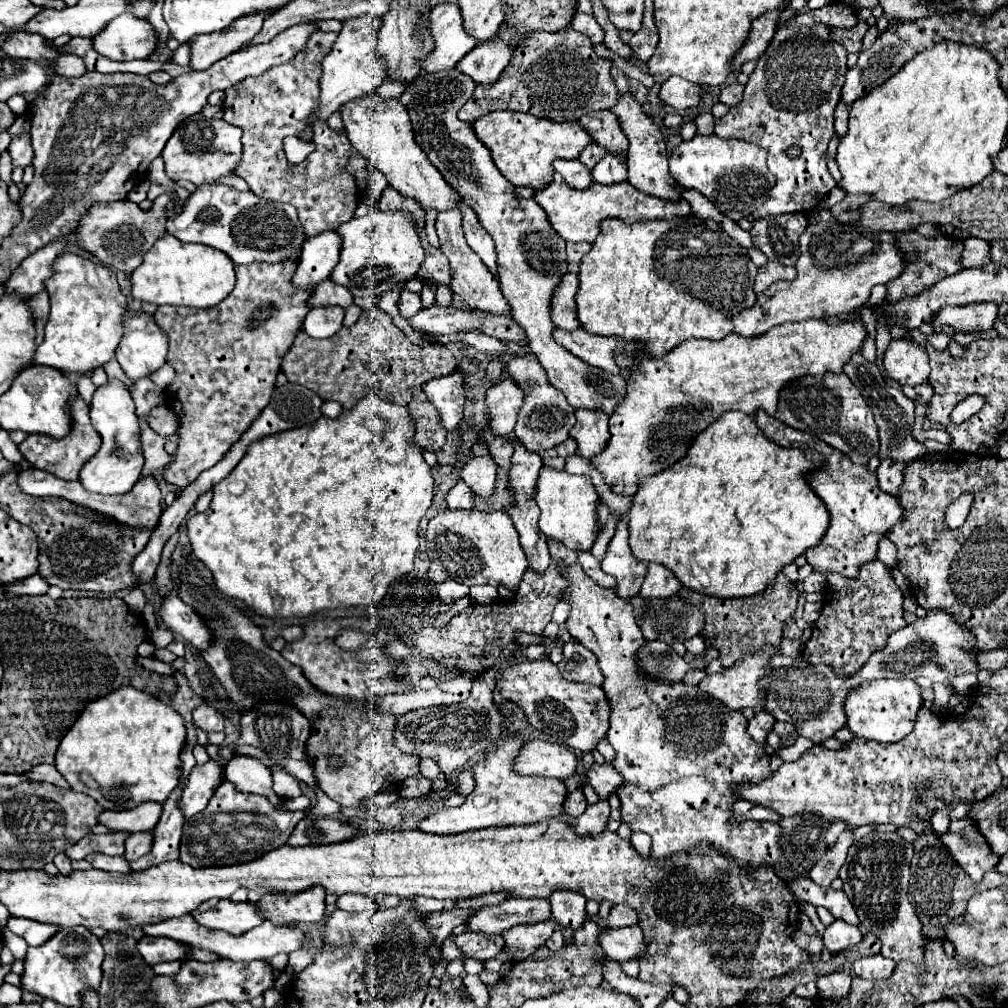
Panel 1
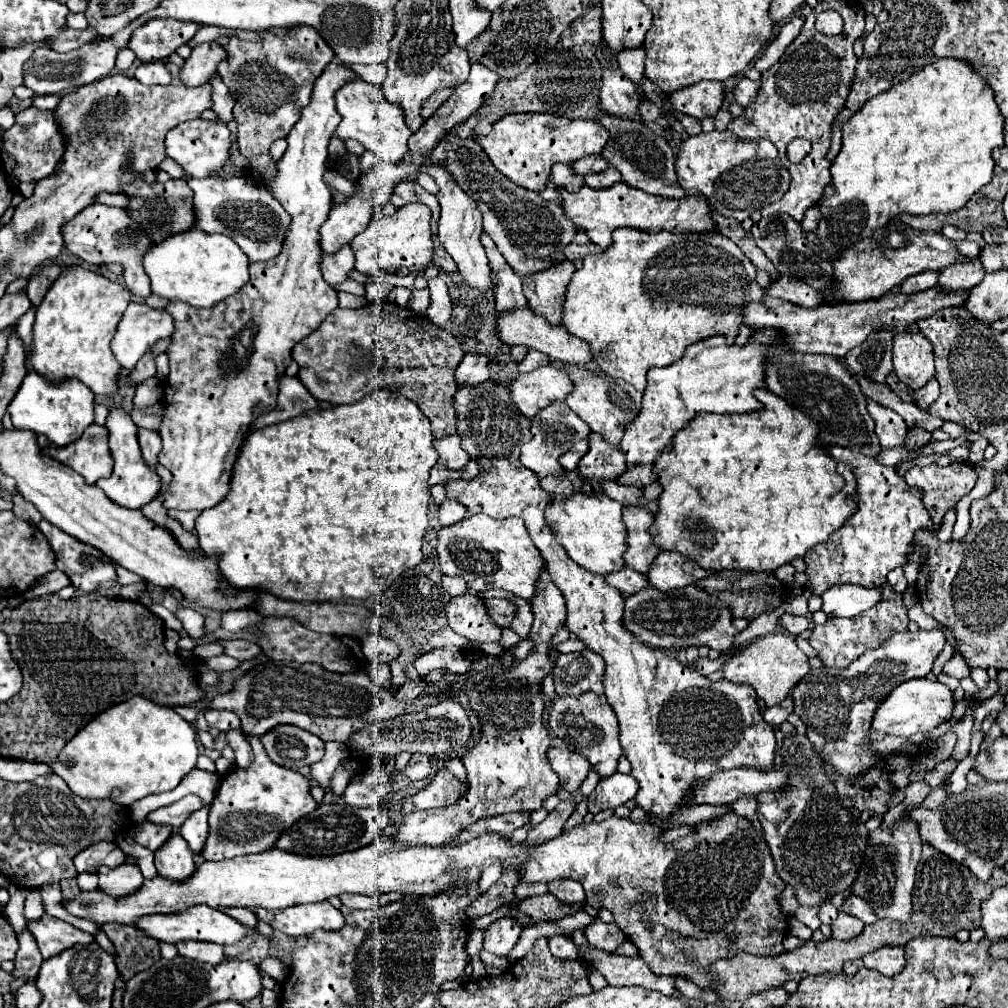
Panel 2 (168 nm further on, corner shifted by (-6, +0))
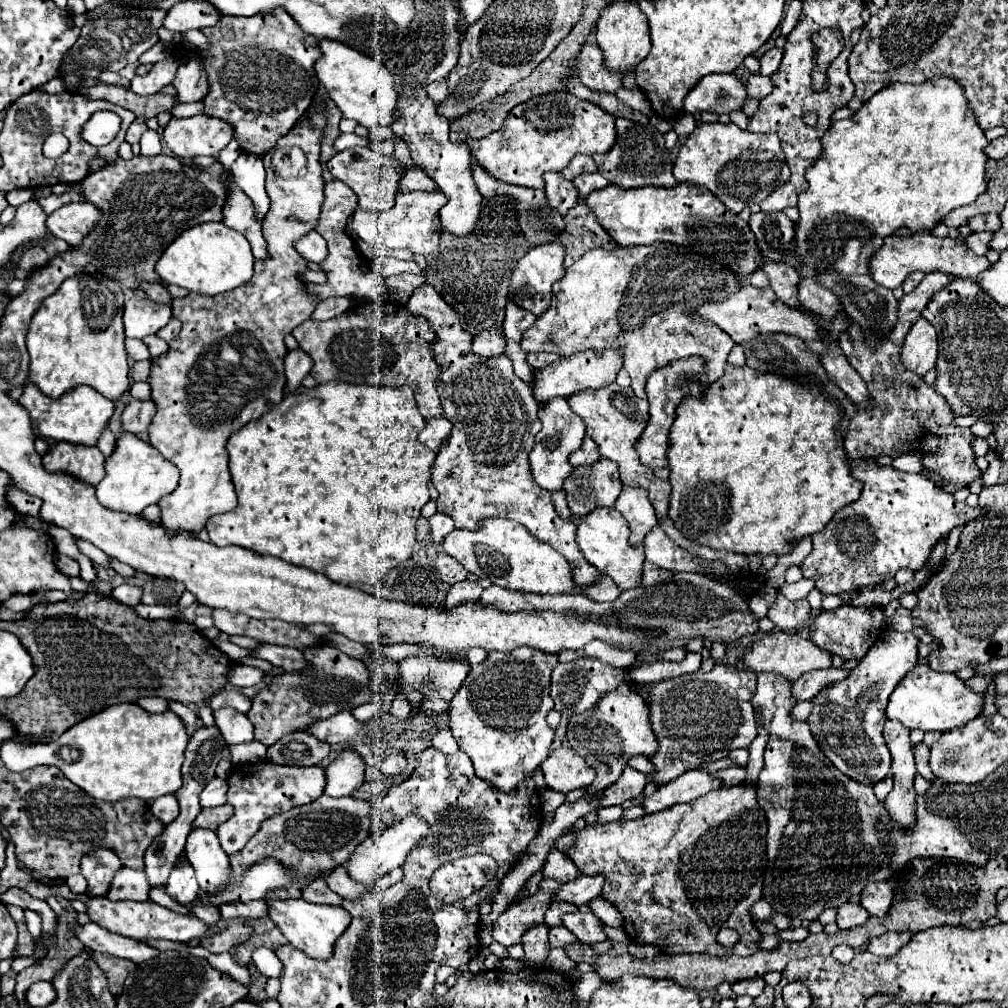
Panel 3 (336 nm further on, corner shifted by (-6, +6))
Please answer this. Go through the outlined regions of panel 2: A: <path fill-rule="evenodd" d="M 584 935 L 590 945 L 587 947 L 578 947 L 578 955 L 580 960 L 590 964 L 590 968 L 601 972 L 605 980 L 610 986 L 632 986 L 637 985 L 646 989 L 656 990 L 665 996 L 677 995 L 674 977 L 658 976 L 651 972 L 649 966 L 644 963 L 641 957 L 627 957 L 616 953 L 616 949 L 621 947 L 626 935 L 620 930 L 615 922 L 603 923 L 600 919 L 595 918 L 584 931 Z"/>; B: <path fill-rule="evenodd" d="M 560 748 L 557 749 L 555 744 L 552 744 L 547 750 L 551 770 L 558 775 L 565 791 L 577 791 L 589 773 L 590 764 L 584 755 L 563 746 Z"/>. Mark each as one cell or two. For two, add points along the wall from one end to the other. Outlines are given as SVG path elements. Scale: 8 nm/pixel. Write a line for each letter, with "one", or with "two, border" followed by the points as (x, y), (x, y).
A: two, border (590, 945), (602, 948), (605, 951), (615, 952)
B: one

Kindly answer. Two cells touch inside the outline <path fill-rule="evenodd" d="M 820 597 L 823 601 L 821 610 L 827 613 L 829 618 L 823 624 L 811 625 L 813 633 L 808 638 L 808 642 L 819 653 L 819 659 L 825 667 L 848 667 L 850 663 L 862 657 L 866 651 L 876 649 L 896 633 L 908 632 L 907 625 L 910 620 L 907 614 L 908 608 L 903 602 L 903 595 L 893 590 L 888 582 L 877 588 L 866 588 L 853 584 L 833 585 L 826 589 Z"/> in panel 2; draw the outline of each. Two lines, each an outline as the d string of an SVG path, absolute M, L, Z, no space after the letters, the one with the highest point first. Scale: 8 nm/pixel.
M888 582L876 589L880 591L881 600L872 609L867 609L856 617L832 616L827 618L823 624L811 625L813 633L808 638L808 642L819 653L819 659L825 667L848 667L850 663L862 657L866 651L876 649L896 633L908 632L907 625L910 620L907 614L908 608L903 602L903 595L893 590Z
M853 584L833 585L822 595L821 610L829 617L856 617L864 613L881 600L880 591L876 588L860 587Z

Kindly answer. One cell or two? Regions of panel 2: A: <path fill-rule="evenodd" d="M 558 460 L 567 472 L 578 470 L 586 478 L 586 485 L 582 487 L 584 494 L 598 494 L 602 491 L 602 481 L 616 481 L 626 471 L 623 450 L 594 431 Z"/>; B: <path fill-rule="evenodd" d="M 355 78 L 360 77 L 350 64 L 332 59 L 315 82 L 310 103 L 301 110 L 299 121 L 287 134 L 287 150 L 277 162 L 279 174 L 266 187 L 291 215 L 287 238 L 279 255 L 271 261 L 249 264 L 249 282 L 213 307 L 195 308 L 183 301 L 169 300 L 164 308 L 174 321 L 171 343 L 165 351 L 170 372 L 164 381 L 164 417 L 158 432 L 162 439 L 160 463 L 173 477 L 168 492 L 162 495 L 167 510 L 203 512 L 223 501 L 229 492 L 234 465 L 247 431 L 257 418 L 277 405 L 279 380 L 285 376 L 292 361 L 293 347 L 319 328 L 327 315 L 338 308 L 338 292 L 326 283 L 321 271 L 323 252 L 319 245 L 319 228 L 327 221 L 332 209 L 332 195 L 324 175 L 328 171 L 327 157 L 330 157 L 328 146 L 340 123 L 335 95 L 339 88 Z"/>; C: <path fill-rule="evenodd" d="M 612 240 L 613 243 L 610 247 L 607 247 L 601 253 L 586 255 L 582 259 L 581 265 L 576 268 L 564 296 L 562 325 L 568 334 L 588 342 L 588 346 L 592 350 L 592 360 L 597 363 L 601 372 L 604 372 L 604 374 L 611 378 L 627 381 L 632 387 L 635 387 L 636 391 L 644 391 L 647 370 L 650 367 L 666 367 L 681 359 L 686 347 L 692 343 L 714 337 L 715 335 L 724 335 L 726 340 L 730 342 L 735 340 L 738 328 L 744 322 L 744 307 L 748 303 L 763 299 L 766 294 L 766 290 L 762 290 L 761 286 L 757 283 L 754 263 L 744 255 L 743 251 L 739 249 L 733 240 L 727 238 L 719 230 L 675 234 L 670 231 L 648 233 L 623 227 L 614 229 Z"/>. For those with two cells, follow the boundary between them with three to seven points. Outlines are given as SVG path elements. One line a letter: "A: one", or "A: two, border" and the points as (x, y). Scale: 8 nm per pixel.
A: two, border (588, 438), (588, 448), (576, 464), (576, 469)
B: one
C: one

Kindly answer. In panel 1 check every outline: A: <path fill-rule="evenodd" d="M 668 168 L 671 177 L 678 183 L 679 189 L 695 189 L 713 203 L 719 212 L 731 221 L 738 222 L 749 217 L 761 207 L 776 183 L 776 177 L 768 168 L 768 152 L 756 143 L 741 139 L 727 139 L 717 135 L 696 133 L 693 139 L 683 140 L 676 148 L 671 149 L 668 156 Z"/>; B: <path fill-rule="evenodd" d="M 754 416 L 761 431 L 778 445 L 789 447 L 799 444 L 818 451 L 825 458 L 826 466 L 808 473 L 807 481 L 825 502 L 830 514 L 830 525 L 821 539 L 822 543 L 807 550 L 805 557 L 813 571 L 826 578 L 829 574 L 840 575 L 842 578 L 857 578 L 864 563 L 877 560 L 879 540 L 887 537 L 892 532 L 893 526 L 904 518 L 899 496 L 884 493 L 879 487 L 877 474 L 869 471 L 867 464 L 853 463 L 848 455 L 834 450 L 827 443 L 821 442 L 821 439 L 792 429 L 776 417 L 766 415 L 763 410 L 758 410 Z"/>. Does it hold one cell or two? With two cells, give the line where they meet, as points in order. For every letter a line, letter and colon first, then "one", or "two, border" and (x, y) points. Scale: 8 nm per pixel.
A: one
B: one

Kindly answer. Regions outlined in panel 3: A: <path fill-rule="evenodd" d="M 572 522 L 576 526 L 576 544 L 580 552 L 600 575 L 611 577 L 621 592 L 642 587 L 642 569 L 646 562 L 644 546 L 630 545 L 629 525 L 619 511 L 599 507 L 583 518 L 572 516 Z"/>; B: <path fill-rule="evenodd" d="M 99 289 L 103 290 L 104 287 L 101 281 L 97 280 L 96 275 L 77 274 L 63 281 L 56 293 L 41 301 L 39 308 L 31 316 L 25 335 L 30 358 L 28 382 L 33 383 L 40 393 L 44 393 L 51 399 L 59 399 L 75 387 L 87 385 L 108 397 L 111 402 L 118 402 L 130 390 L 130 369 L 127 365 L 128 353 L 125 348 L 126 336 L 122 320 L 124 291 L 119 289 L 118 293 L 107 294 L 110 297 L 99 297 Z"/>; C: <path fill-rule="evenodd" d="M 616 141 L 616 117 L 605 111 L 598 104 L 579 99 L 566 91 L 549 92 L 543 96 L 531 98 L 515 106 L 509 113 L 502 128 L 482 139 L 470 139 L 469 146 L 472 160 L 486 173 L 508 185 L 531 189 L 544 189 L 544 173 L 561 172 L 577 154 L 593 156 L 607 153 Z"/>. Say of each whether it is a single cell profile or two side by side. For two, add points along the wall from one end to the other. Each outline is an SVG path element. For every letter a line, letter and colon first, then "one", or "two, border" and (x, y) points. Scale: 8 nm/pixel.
A: one
B: one
C: one

